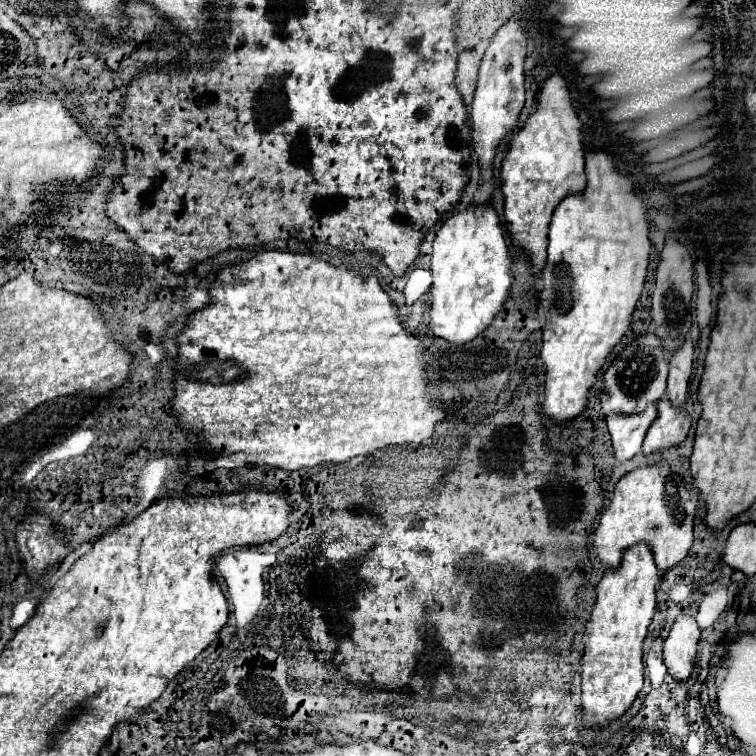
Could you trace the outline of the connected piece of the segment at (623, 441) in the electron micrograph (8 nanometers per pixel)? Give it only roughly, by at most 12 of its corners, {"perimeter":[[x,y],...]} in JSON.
{"perimeter":[[652,403],[642,415],[610,415],[614,457],[640,453],[644,435],[658,415]]}

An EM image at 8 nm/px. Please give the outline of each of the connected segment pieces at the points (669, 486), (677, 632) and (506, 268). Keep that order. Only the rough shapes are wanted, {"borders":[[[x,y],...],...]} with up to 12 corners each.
{"borders":[[[668,463],[624,475],[592,547],[644,541],[660,575],[692,547],[698,497]],[[680,615],[662,655],[676,681],[692,675],[700,629]],[[490,205],[434,239],[430,329],[476,339],[506,301],[512,255]]]}

